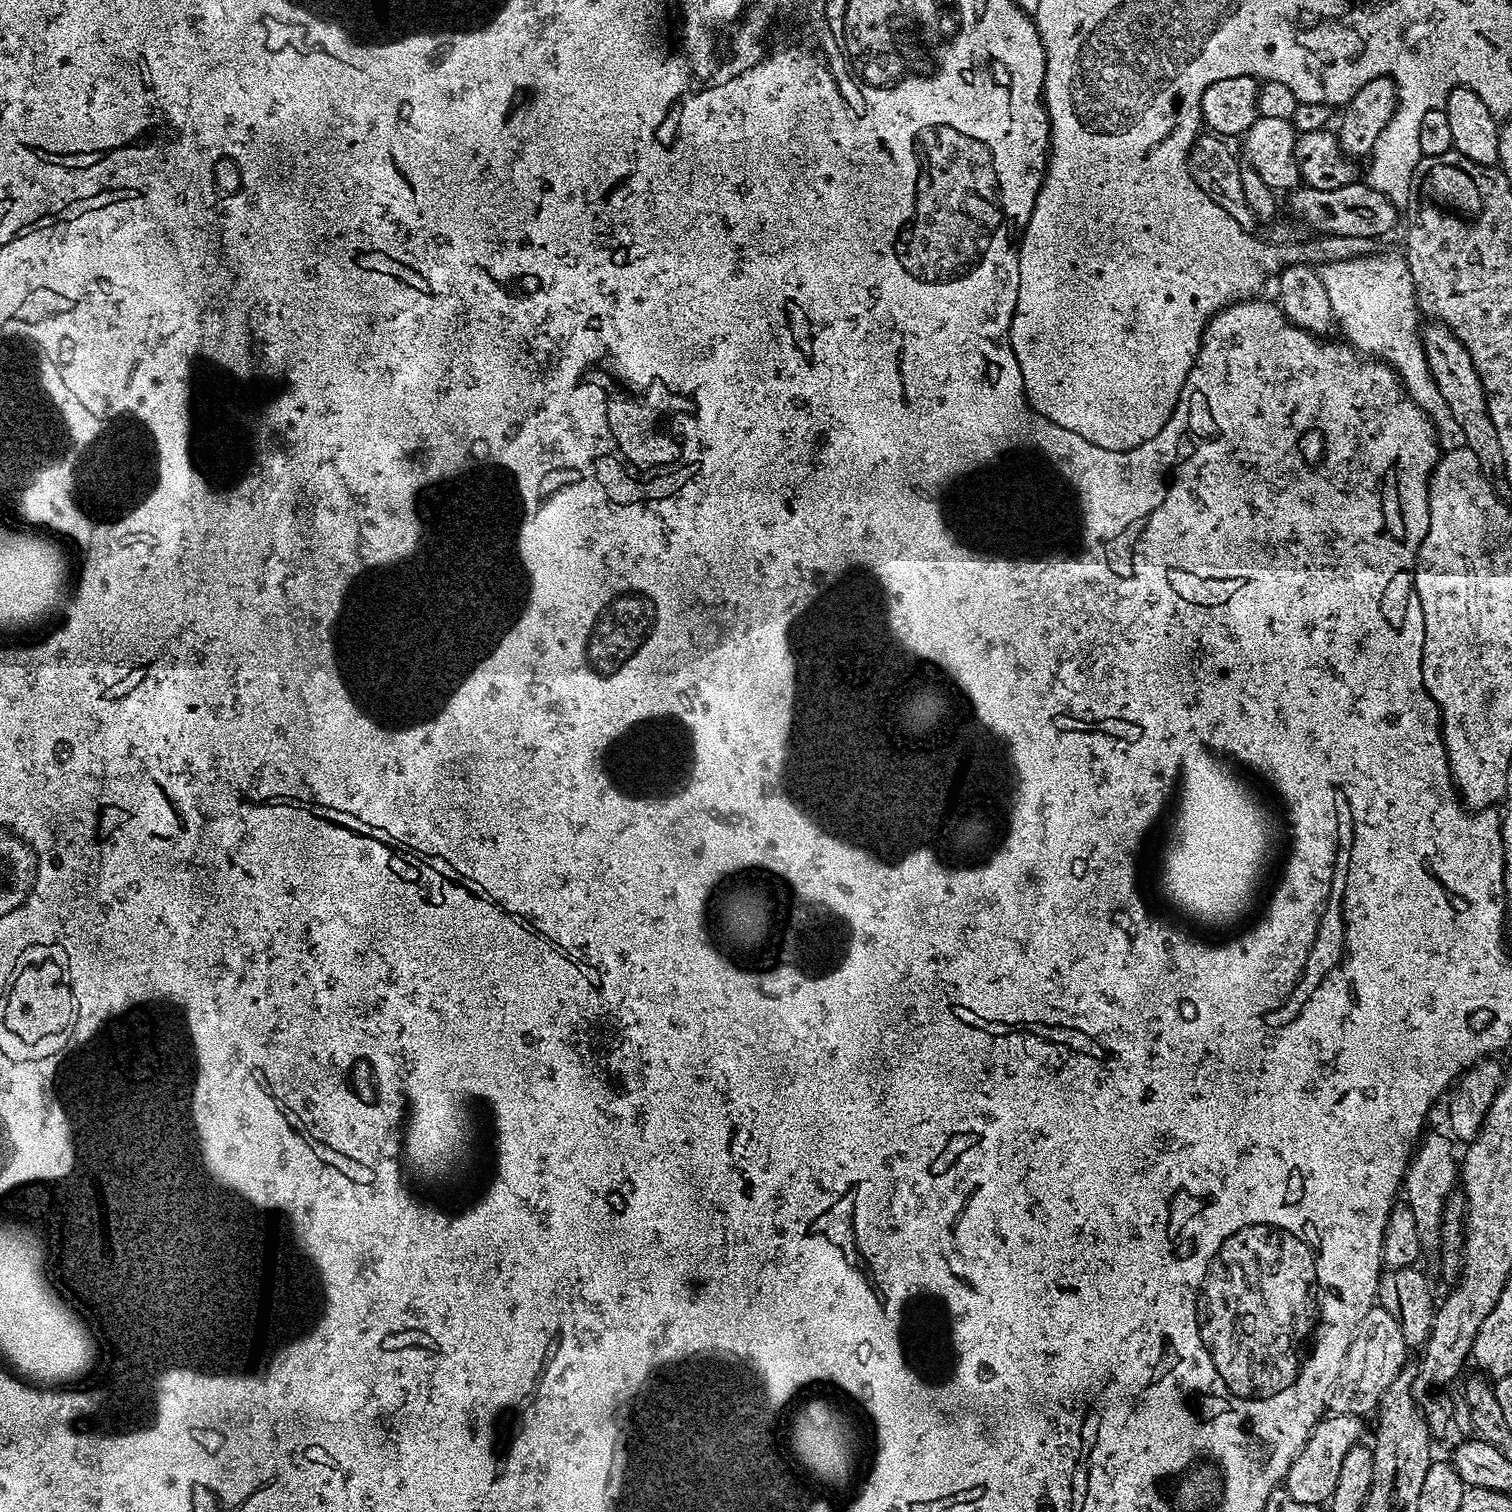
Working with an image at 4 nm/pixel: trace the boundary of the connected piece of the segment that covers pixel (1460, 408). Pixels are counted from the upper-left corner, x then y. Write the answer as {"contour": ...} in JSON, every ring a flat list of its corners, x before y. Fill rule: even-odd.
{"contour":[[1432,322,1426,326,1428,327,1423,327,1420,332,1421,346,1438,394,1442,394,1442,398,1446,400,1446,406,1450,406,1454,422,1462,426,1465,445,1470,450,1474,450,1474,458,1478,458,1480,471,1483,472,1484,477,1489,482,1505,479,1502,446,1498,443,1498,432,1490,422,1488,406,1484,401,1484,387,1481,386,1478,372,1474,370,1469,352,1444,325]]}

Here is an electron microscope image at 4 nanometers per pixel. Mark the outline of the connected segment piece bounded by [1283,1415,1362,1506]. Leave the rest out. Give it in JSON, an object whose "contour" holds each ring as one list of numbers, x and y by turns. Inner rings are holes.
{"contour":[[1329,1415,1328,1420,1321,1419,1308,1434,1308,1443,1294,1458,1290,1470,1284,1476,1283,1487,1294,1498,1294,1502,1327,1505,1334,1494,1334,1486,1338,1484,1338,1470,1342,1466,1342,1458,1346,1458,1346,1450,1361,1443,1359,1416]]}

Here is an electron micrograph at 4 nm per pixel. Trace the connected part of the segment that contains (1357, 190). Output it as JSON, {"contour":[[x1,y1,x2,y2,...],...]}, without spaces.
{"contour":[[1357,182,1338,186,1338,190,1314,190,1307,186,1297,186,1291,189,1288,200,1288,208,1305,224,1308,228,1313,228,1312,232,1320,236,1344,236,1353,238,1384,238,1384,235,1396,224,1397,205,1391,204,1378,190,1374,190,1367,182]]}

